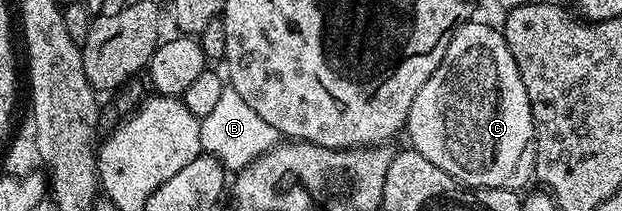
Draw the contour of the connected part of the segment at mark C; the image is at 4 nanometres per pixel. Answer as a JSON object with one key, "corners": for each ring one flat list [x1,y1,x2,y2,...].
{"corners":[[476,22,463,23,456,30,446,49,446,57,442,57,442,61,438,65,438,69,434,69,430,81,426,81,426,85,422,85,418,97,414,97,414,105,410,105,408,114,406,135,412,138,411,146,415,151,422,153,422,157,426,157,426,161,438,165,438,169,445,171,457,183,462,183,465,187,493,187,494,189,519,192,520,187,526,186,530,181,533,182,536,169,536,138,534,137,534,117,530,109,530,97,526,97,526,85,522,85,522,77,518,73,518,65,514,65,514,57,510,57,510,49,504,40,503,30,496,28,495,31,488,23]]}

